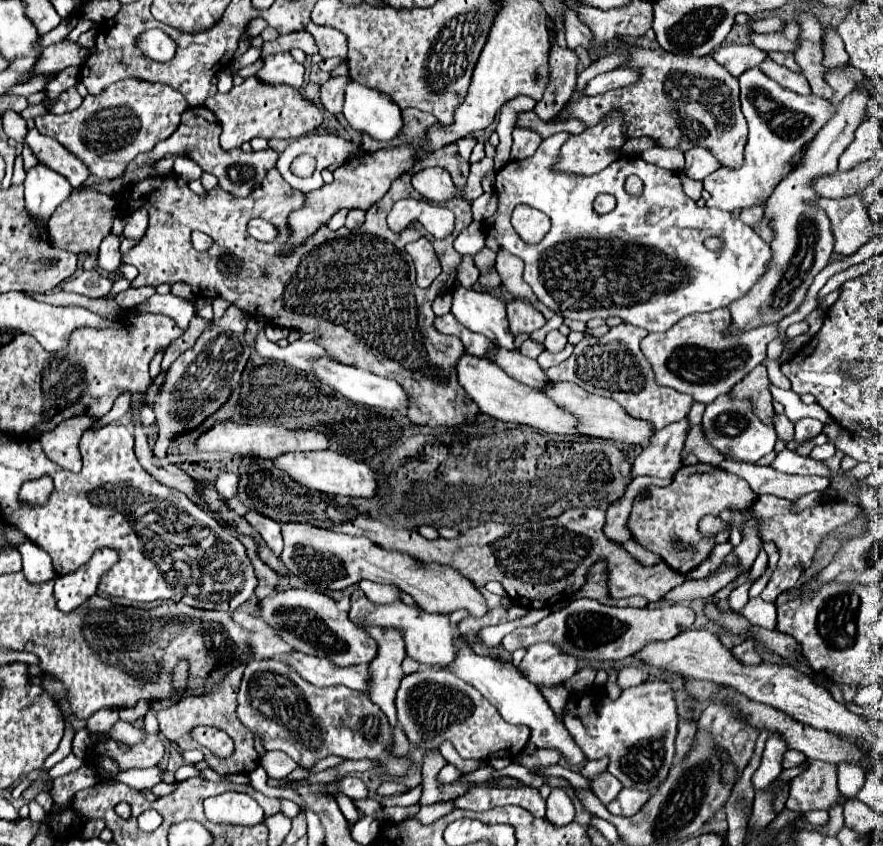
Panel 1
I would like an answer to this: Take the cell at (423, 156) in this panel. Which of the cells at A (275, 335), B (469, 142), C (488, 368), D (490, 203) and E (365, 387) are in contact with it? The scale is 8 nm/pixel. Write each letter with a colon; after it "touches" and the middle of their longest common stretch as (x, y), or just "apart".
A: touches (278, 326)
B: touches (460, 153)
C: touches (461, 386)
D: touches (471, 212)
E: touches (379, 376)

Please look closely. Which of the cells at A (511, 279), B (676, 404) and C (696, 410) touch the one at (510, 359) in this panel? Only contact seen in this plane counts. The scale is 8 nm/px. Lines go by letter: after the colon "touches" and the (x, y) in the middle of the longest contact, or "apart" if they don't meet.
A: apart
B: touches (546, 376)
C: apart

